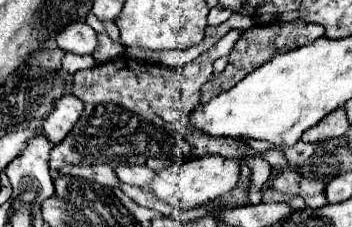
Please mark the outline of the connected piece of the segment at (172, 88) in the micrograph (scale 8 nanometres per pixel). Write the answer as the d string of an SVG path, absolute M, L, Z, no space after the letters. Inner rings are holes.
M240 29L228 31L214 47L204 51L198 59L182 65L170 67L160 63L138 61L130 57L118 57L114 61L100 63L92 69L82 69L74 73L74 81L70 93L84 101L84 113L78 123L70 131L70 135L52 147L50 169L58 171L64 165L100 165L108 163L118 167L120 163L136 163L160 171L172 163L184 163L188 159L204 157L204 155L222 155L230 159L240 159L240 151L248 149L254 157L262 157L270 165L278 163L282 173L274 179L276 191L282 195L300 195L308 207L320 209L328 205L324 201L324 181L306 179L296 171L288 169L286 157L272 149L266 153L258 153L250 149L246 143L230 139L230 137L210 137L202 131L196 131L190 123L190 113L196 105L200 105L200 87L212 77L212 63L218 57L230 55L234 43L240 37ZM148 99L164 99L162 103L148 103Z

